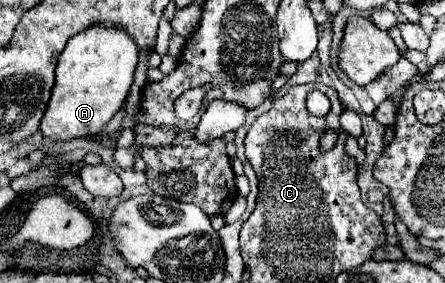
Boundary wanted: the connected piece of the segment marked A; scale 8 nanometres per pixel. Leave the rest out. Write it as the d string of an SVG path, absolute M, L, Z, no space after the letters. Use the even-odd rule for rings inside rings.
M99 25L71 37L59 57L55 85L39 131L55 141L69 141L75 137L101 133L111 117L123 107L133 83L137 61L139 49L135 49L131 37L127 37L127 33L121 29L107 29L105 25Z

